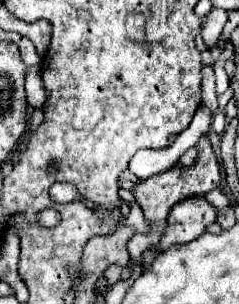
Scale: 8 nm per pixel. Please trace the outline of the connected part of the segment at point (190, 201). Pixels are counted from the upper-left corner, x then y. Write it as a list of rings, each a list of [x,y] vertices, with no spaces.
[[[187,197],[185,201],[179,201],[169,211],[165,233],[157,249],[147,249],[143,253],[143,267],[151,265],[151,261],[157,257],[157,251],[161,253],[171,245],[189,243],[201,233],[205,233],[205,227],[213,223],[215,217],[217,217],[217,211],[205,197]]]

